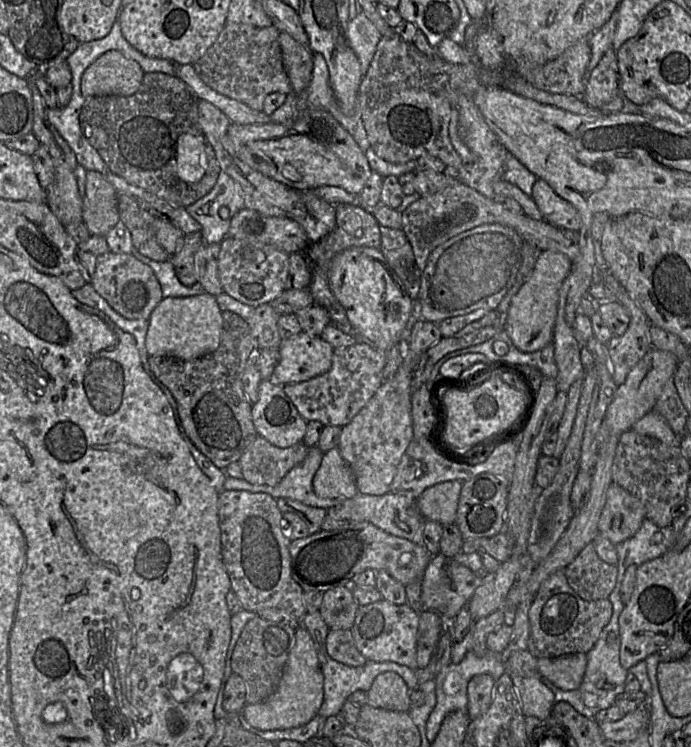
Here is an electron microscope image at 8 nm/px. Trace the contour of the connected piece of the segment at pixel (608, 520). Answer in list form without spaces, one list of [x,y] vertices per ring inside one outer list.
[[[612,484],[598,522],[598,534],[617,545],[636,534],[643,524],[645,508],[627,490]]]

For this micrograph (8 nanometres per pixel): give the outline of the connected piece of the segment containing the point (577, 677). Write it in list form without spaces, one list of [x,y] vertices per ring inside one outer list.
[[[586,653],[537,660],[538,674],[565,691],[576,690],[580,687],[588,662]]]

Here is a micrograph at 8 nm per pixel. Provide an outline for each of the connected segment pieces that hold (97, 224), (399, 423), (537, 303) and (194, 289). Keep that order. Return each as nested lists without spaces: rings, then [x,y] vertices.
[[[87,171],[82,220],[91,235],[105,236],[119,221],[118,192],[97,171]]]
[[[413,300],[409,326],[398,345],[404,348],[404,357],[392,379],[383,382],[369,402],[352,421],[342,427],[337,449],[349,464],[359,493],[383,495],[390,492],[397,467],[413,440],[411,418],[412,378],[421,356],[442,339],[441,332],[432,322],[422,320],[421,306]]]
[[[542,251],[531,275],[511,299],[504,331],[512,344],[521,352],[536,352],[552,343],[558,315],[560,289],[571,269],[572,262],[565,254]]]
[[[135,248],[132,255],[153,270],[160,283],[163,297],[188,297],[190,295],[207,294],[199,283],[195,283],[193,286],[183,285],[177,278],[170,259],[164,262],[154,261],[139,253]]]

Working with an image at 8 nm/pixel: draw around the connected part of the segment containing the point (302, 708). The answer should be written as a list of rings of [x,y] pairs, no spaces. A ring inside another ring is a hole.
[[[303,627],[295,629],[295,645],[284,666],[275,692],[264,702],[246,704],[240,715],[261,731],[286,730],[303,726],[317,716],[324,698],[324,677],[318,651],[310,633]]]

